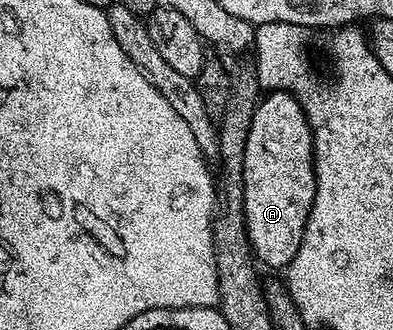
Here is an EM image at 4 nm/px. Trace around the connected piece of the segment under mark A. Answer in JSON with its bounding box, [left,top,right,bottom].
[243,90,315,270]

